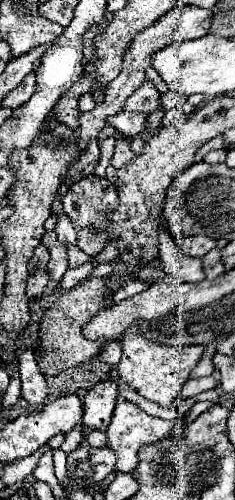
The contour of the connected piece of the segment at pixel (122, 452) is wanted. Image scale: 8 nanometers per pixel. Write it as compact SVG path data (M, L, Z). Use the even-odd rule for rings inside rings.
M120 399L114 409L112 427L108 425L106 435L112 439L110 447L116 451L118 463L116 471L130 473L138 465L138 449L144 443L154 443L166 437L178 421L164 421L158 417L150 417L136 403L128 399Z

